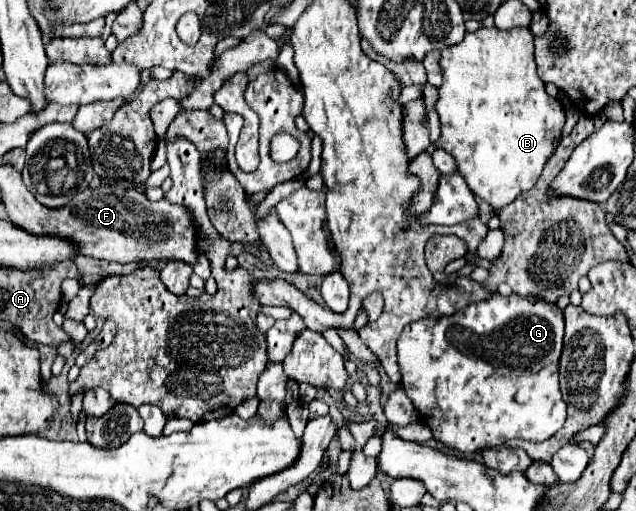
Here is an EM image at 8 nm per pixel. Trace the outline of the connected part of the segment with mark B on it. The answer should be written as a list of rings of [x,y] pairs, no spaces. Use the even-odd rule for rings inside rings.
[[[482,27],[472,36],[466,32],[460,44],[444,48],[438,60],[442,68],[442,86],[438,88],[438,104],[434,108],[442,132],[434,146],[440,146],[454,156],[456,168],[466,178],[470,190],[492,208],[510,204],[518,194],[536,184],[546,158],[554,154],[554,148],[560,142],[564,126],[562,104],[546,94],[544,82],[538,78],[532,40],[534,36],[529,28],[498,30]]]

